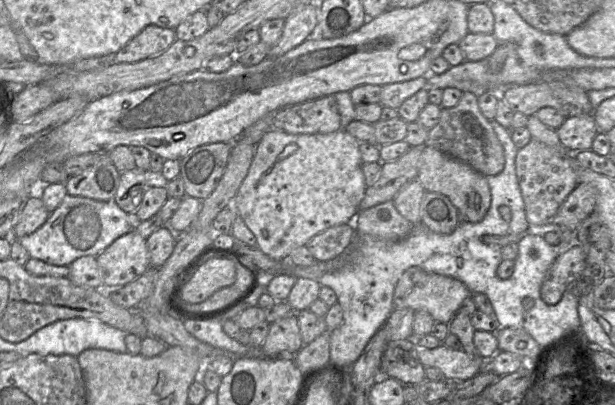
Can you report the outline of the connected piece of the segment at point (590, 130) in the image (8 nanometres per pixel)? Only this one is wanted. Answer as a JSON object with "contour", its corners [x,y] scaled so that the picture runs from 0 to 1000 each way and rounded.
{"contour":[[[964,281],[922,289],[906,316],[914,358],[932,380],[961,370],[964,346],[972,326]]]}

